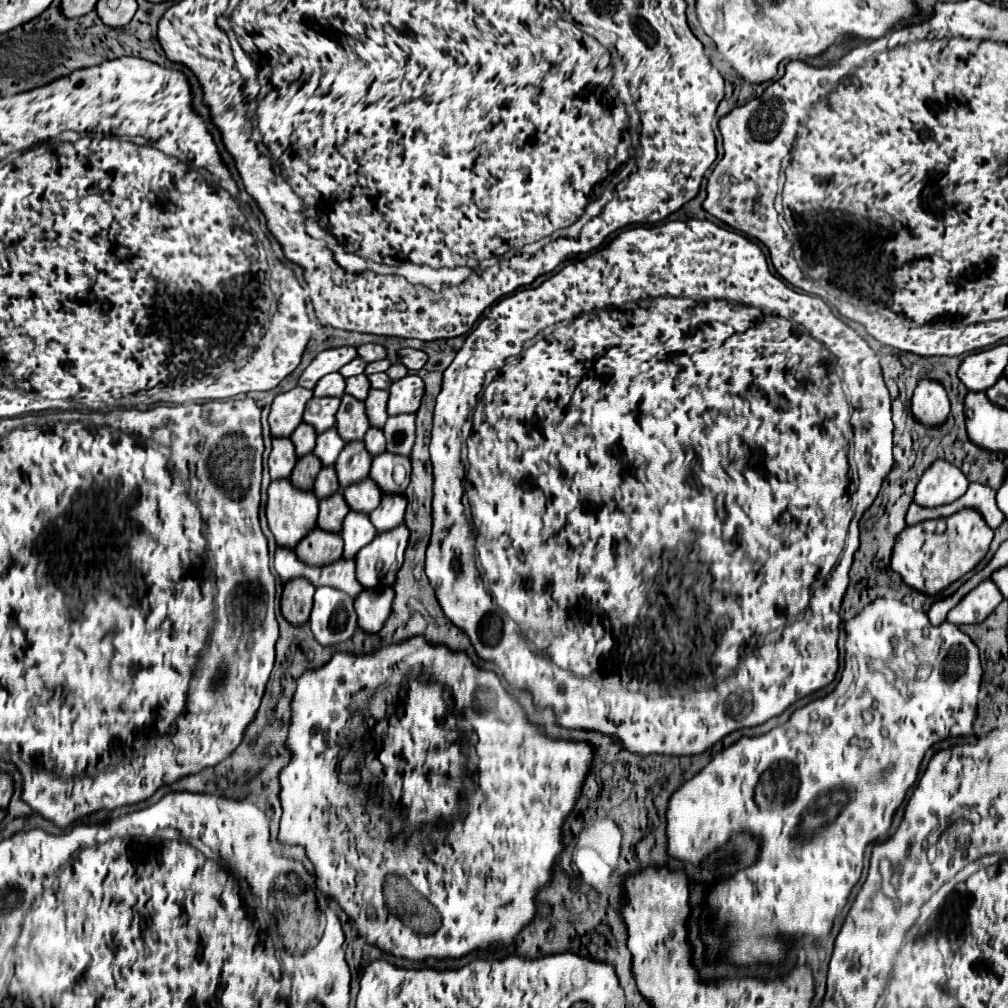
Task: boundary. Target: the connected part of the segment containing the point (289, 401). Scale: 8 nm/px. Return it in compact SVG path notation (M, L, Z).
M300 386L274 398L268 416L272 438L288 438L296 430L296 426L302 422L302 412L310 398L312 390L304 390Z

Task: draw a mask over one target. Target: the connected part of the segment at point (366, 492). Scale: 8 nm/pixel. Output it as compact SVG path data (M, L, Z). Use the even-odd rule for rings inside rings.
M362 480L360 484L352 484L344 490L344 498L348 500L350 510L354 512L364 512L370 514L382 500L382 492L380 488L370 480Z

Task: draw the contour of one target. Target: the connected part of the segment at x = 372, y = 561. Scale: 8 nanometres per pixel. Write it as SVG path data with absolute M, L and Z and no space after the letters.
M402 524L378 534L372 544L356 554L356 578L360 578L362 588L386 588L394 584L408 546L408 536L410 532Z

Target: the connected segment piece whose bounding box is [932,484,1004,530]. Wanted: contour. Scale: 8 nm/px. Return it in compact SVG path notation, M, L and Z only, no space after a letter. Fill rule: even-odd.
M970 484L968 492L962 498L958 498L956 502L932 508L932 518L948 518L964 508L972 508L972 510L980 512L980 516L984 516L986 524L992 530L996 530L1004 522L1004 514L996 506L996 492L984 484Z

